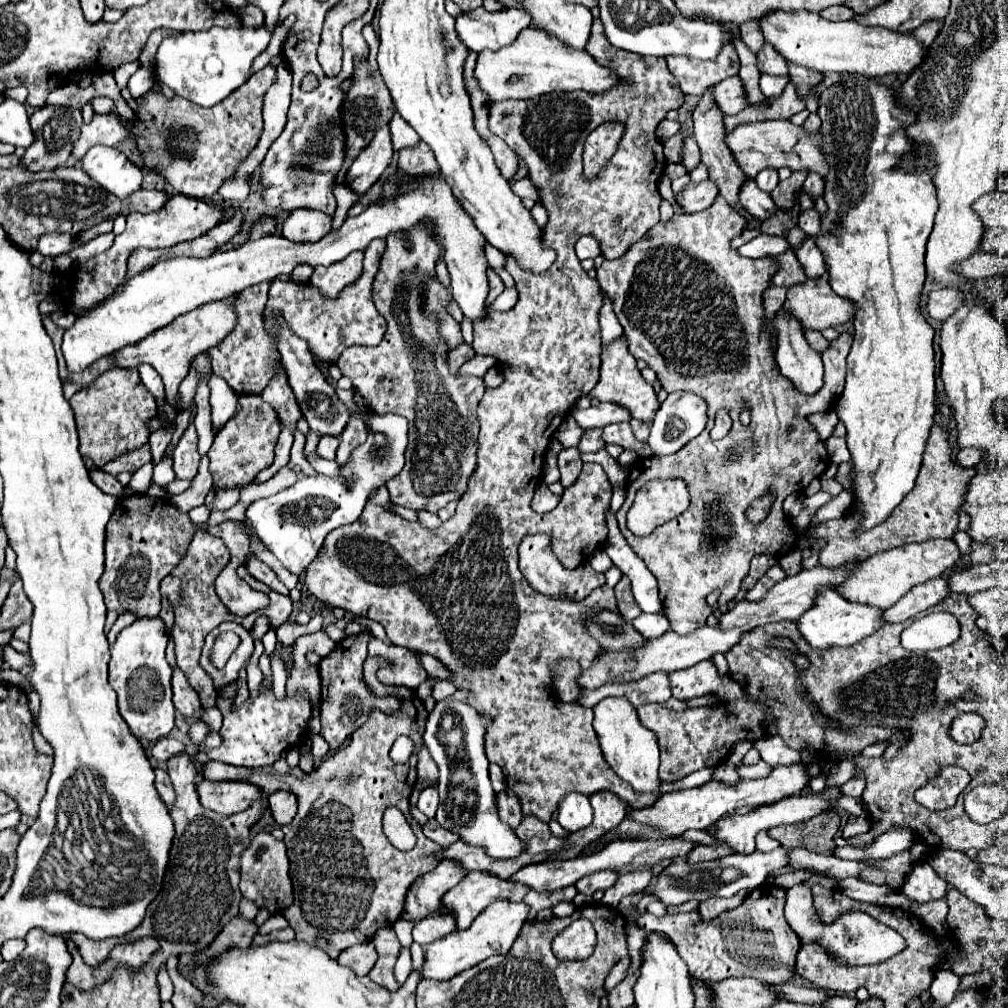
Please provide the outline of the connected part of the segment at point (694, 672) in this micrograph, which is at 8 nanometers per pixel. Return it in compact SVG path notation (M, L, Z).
M711 660L701 662L693 668L671 672L671 690L677 700L689 700L705 694L717 694L721 700L737 700L743 692L739 690L739 684L731 680L729 676L719 678L717 668Z

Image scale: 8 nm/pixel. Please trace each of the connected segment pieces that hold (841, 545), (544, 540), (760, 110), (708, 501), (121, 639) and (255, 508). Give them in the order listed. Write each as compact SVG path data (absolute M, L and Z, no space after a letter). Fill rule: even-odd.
M933 424L929 442L925 444L921 470L911 494L903 498L903 502L893 510L893 514L889 514L885 522L859 535L856 534L861 519L859 503L854 504L857 510L853 508L847 516L819 524L815 530L813 544L821 538L827 540L827 546L819 554L819 564L825 568L839 568L851 561L861 562L877 552L905 546L911 542L923 542L929 538L951 538L957 528L961 494L965 494L965 486L969 486L969 478L973 478L973 468L959 468L951 460L951 444L949 444L947 428L941 424Z
M533 534L533 536L527 536L521 540L521 544L519 544L519 570L523 572L523 576L527 578L527 582L533 590L545 592L549 596L559 596L561 592L565 592L573 600L581 600L581 598L589 596L595 588L605 584L605 576L595 572L587 562L575 570L563 568L557 562L555 554L549 550L549 534Z
M787 84L785 92L777 98L769 98L769 106L751 106L745 108L741 114L725 115L726 132L732 132L741 122L751 120L789 120L793 114L805 110L805 102L797 96L795 86Z
M717 196L715 202L713 202L713 206L709 206L709 208L703 210L703 212L697 212L697 214L675 214L671 220L667 220L667 222L659 222L657 226L653 226L653 228L641 238L641 242L633 244L625 256L621 256L621 258L617 258L617 260L605 260L605 262L597 268L597 282L599 282L601 290L603 290L603 292L611 298L611 302L613 302L617 320L619 320L619 324L623 326L623 334L625 334L625 338L627 338L627 342L629 342L629 352L631 352L637 360L645 360L645 362L657 372L659 382L661 382L661 386L663 386L667 392L677 392L677 390L681 390L681 392L683 392L683 390L685 390L685 392L693 392L693 394L699 394L701 398L705 398L705 404L707 404L707 414L709 414L707 428L705 428L697 438L693 438L693 442L689 442L689 444L683 446L677 454L671 454L671 456L663 456L663 458L655 458L655 456L651 456L651 458L639 458L639 460L637 460L635 463L636 466L630 470L631 474L629 475L628 483L631 484L629 484L627 488L627 500L624 501L621 510L617 512L617 522L619 522L619 530L621 530L621 534L625 536L627 544L629 544L629 546L633 548L633 552L647 564L647 568L651 570L651 574L653 574L653 576L657 578L657 582L659 582L659 594L661 594L661 602L663 602L663 614L667 616L667 620L671 622L671 628L673 628L677 634L689 634L689 632L693 632L693 630L705 626L707 616L713 612L713 608L705 602L705 598L707 598L713 590L719 590L719 602L717 602L717 604L729 604L729 602L737 596L737 592L739 592L739 588L741 588L741 580L743 580L745 574L749 572L749 562L751 562L753 556L757 556L757 554L779 554L779 556L783 556L783 554L787 554L787 552L795 546L797 538L795 538L795 532L791 530L791 526L787 526L787 516L785 516L785 512L783 512L783 500L785 500L789 494L801 494L801 492L805 492L807 482L811 482L813 478L819 478L819 476L823 474L823 470L827 468L827 462L829 462L829 458L827 458L827 450L825 450L825 466L823 466L823 446L825 446L825 444L823 444L823 440L817 436L817 432L813 430L813 426L807 422L807 416L813 414L813 412L817 412L817 410L829 410L829 408L833 406L833 402L837 402L837 398L841 396L841 390L843 390L843 386L845 386L845 360L847 360L849 350L851 350L851 334L847 334L847 332L839 334L839 338L830 343L829 352L823 354L823 364L825 364L825 386L823 386L815 396L801 394L799 390L793 388L793 384L791 384L787 378L783 378L783 376L779 374L777 364L775 364L775 356L773 356L773 352L771 352L771 348L769 348L769 334L765 334L765 330L763 330L763 300L761 300L763 290L766 290L771 286L771 279L778 267L769 257L759 258L759 260L751 260L751 258L743 258L743 256L739 256L737 250L731 248L731 240L733 240L735 236L739 236L739 234L743 232L745 226L747 226L745 220L743 220L743 218L729 206L729 202L727 202L723 196ZM719 408L729 408L729 410L731 410L733 428L731 428L731 434L727 434L723 440L715 442L715 440L711 440L709 430L713 428L713 418L715 418L715 412L717 412ZM743 408L749 408L749 410L751 410L751 424L749 424L749 426L743 426L741 420L739 420L739 414L741 414ZM789 426L793 426L791 432L787 432ZM669 478L683 478L683 480L687 482L687 488L689 488L689 492L691 492L691 506L689 506L689 510L687 510L685 514L673 518L671 522L661 524L659 528L655 528L655 530L653 530L649 536L645 536L645 538L639 538L639 536L633 536L631 532L627 532L627 528L625 528L625 514L627 514L629 506L633 504L636 492L639 488L647 483L647 480L666 480ZM777 478L781 478L781 494L777 494L777 498L775 498L775 502L773 502L773 506L771 506L771 514L769 514L763 522L759 522L759 524L751 524L751 522L747 522L747 520L745 520L745 510L747 510L747 506L749 506L755 498L761 498L761 494L765 494L769 488L777 488Z
M141 618L119 632L111 646L109 684L117 692L119 712L129 730L141 742L155 742L175 726L175 706L171 700L171 666L165 660L167 628L159 618Z
M371 414L371 432L367 442L351 452L349 462L339 470L339 476L301 476L293 486L275 496L253 502L247 508L247 522L255 526L261 542L283 562L293 574L303 574L305 566L315 560L325 536L361 516L369 496L395 478L405 466L405 450L409 444L407 418L397 414ZM383 432L385 442L377 446L373 434Z

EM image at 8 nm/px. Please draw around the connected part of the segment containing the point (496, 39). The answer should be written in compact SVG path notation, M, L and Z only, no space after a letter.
M477 8L455 18L457 34L469 50L499 50L529 24L529 14L519 8L501 12L487 12L485 8Z

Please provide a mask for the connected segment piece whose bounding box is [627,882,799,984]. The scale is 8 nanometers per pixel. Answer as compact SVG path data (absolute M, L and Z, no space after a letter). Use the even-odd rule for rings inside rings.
M765 882L763 886L755 888L741 906L723 912L709 922L701 920L697 912L657 918L653 914L641 914L636 907L627 912L627 918L637 920L647 932L661 930L667 934L675 942L691 978L695 980L719 982L731 976L751 976L771 984L783 984L793 978L795 956L799 950L799 938L785 922L783 906L785 890Z

